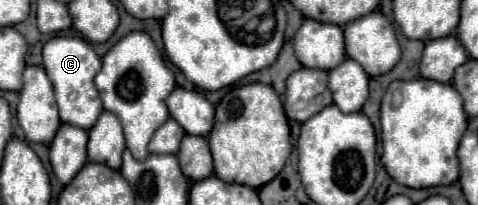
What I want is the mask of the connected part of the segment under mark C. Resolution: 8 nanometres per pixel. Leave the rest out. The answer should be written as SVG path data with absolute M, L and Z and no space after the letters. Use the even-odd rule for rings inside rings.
M52 37L42 49L42 57L42 65L48 71L48 79L52 79L52 85L56 87L56 103L60 107L61 122L88 131L102 113L102 101L94 85L94 77L102 67L100 57L94 53L90 43L80 37Z

